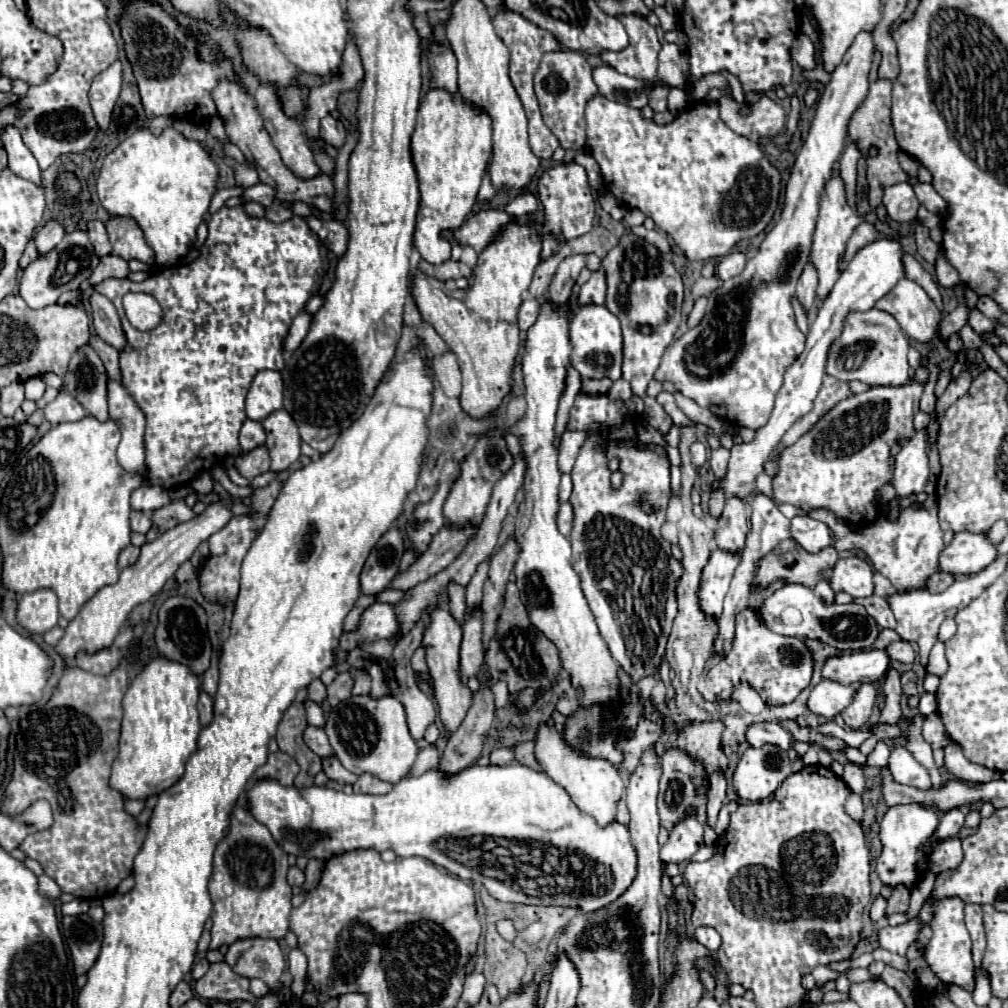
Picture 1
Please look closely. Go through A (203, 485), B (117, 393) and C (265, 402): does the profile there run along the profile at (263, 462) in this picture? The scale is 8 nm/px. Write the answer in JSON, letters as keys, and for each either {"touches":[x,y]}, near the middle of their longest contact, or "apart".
{"A":"apart","B":"apart","C":"apart"}

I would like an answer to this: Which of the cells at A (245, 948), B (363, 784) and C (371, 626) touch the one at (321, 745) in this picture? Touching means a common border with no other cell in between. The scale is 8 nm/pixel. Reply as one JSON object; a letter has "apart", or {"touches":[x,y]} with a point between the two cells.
{"A":"apart","B":"apart","C":"apart"}

